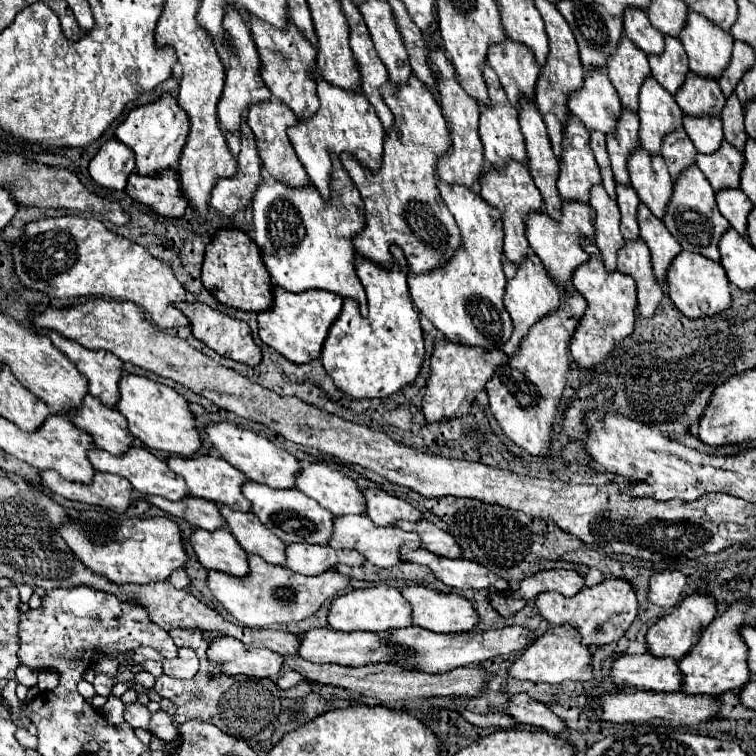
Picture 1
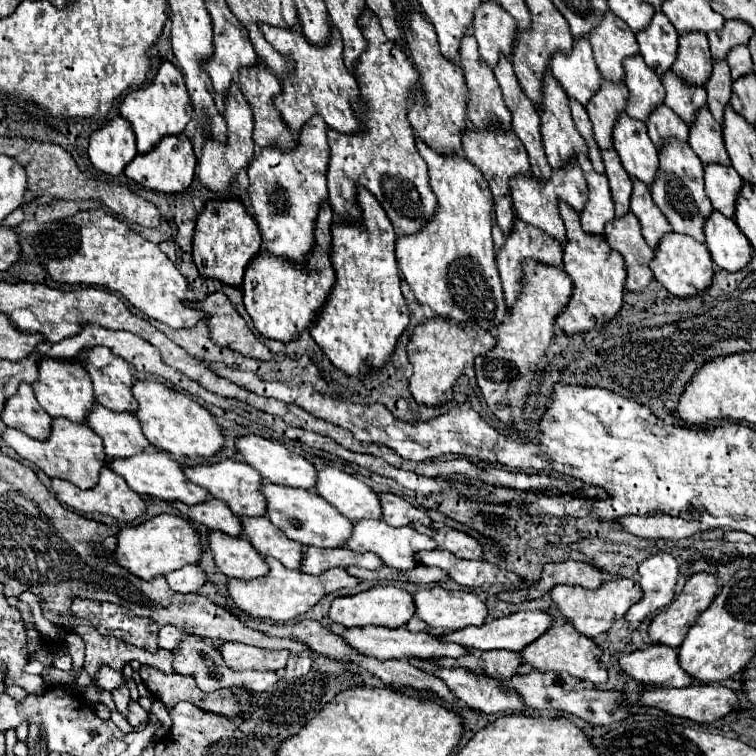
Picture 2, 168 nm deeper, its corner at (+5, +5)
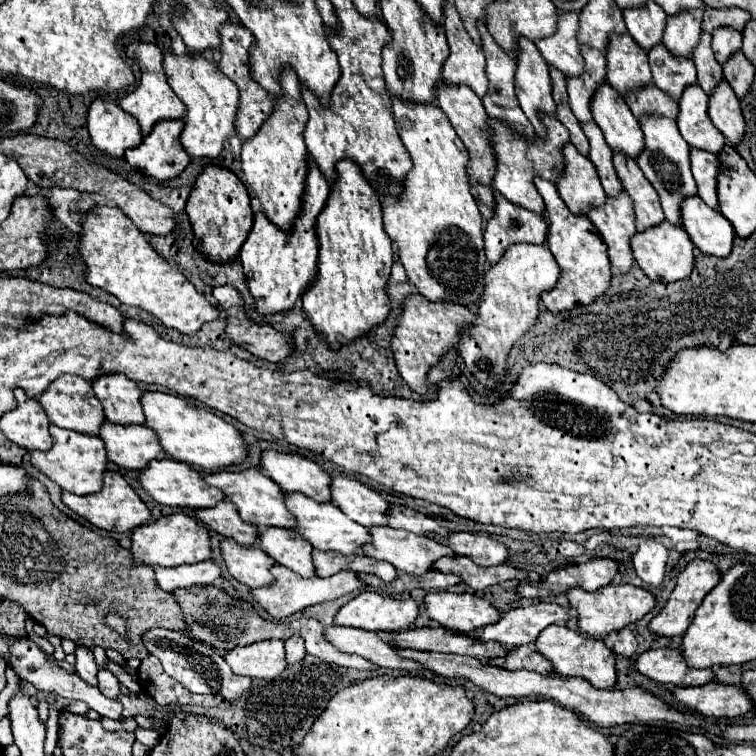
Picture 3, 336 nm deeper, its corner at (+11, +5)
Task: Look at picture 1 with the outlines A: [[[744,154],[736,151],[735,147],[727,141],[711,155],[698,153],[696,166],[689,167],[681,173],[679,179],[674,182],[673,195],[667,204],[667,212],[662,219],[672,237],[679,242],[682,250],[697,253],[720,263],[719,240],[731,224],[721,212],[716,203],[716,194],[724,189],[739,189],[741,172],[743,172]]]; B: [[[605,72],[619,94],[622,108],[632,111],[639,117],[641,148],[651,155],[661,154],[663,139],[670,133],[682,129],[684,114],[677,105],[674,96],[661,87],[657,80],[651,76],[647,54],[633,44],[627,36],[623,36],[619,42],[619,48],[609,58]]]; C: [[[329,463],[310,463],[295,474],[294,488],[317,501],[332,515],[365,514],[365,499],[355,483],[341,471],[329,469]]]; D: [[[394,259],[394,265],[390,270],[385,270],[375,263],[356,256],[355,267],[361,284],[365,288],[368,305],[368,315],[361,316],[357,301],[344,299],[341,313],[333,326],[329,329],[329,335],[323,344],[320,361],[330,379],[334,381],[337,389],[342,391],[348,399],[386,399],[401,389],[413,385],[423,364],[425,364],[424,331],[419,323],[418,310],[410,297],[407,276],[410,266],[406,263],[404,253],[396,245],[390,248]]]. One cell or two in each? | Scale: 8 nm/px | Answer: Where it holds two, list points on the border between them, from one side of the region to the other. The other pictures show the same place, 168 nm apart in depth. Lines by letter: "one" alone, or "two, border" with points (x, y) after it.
A: two, border (696, 165), (706, 180), (715, 194)
B: two, border (651, 76), (642, 83), (638, 90), (636, 114)
C: one
D: one

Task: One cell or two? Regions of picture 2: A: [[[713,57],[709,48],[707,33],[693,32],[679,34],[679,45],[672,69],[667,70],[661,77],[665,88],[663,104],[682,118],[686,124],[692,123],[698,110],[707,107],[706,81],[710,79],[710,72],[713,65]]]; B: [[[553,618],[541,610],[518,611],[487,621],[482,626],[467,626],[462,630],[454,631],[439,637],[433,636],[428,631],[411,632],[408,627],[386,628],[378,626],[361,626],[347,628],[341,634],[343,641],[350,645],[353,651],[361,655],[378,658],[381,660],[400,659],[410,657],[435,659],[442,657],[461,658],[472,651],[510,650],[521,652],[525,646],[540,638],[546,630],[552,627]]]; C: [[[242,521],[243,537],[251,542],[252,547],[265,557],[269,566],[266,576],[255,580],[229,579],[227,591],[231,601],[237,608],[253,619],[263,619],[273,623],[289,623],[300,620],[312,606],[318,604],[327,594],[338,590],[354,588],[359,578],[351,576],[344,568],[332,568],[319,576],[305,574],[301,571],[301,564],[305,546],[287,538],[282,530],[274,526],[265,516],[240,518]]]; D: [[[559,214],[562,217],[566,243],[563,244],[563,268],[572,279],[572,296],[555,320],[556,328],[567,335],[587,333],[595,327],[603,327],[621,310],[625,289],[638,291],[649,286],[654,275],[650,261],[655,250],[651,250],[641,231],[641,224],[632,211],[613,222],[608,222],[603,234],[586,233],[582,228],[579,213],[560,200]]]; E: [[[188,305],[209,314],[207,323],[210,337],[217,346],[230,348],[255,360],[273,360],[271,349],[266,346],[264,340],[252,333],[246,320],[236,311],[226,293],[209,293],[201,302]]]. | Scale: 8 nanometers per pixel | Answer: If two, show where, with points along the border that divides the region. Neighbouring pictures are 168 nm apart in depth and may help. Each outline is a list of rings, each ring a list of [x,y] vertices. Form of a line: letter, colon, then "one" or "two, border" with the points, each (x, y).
A: two, border (671, 70), (688, 83), (704, 85)
B: two, border (438, 637), (445, 641), (454, 641), (473, 650)
C: two, border (265, 557), (275, 557), (283, 565), (300, 570)
D: two, border (604, 233), (607, 243), (623, 259), (625, 265), (625, 288)
E: one

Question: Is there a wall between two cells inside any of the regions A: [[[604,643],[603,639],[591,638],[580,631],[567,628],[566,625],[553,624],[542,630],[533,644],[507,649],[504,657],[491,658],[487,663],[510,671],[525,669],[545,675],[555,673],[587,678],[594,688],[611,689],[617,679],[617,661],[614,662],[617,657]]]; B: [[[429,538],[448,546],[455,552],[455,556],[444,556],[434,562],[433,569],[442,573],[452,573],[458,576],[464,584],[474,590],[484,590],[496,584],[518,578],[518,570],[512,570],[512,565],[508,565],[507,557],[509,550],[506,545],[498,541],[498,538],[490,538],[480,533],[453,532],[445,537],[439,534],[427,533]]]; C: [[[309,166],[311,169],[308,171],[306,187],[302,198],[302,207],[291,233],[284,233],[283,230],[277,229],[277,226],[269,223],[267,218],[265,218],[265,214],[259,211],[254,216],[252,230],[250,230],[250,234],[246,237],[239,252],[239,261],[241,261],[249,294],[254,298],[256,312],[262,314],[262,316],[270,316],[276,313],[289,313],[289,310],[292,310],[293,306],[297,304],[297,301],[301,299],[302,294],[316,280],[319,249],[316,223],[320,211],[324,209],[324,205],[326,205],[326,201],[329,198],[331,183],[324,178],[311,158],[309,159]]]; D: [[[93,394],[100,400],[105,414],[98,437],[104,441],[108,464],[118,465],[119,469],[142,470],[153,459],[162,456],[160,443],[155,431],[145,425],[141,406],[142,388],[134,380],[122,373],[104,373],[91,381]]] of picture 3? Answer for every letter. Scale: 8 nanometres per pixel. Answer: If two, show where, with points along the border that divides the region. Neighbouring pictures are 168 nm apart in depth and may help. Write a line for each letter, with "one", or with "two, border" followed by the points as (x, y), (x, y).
A: two, border (533, 644), (533, 647), (551, 665), (553, 672)
B: two, border (455, 555), (466, 555), (475, 563), (483, 566), (505, 562)
C: one
D: two, border (104, 419), (114, 423), (142, 423), (144, 425)

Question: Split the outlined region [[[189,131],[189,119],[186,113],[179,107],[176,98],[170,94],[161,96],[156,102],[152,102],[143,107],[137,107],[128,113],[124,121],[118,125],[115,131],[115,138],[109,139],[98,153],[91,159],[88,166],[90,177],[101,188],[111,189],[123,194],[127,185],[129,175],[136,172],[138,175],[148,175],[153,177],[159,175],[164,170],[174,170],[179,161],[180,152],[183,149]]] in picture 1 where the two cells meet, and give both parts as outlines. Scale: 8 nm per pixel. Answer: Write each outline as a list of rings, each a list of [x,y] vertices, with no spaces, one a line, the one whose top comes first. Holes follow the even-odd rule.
[[[170,94],[156,102],[137,107],[118,125],[115,138],[127,145],[135,155],[136,173],[153,177],[164,170],[174,170],[189,131],[189,119]]]
[[[117,138],[109,139],[89,162],[88,171],[101,188],[123,194],[129,175],[136,172],[135,155]]]

